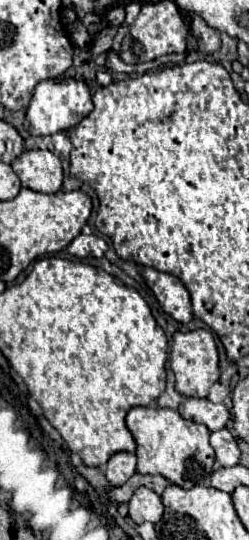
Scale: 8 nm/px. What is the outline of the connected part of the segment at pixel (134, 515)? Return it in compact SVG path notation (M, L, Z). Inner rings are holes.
M140 486L134 492L134 496L128 502L128 508L130 508L130 518L136 524L142 524L142 522L154 522L156 524L164 512L162 498L146 486Z

